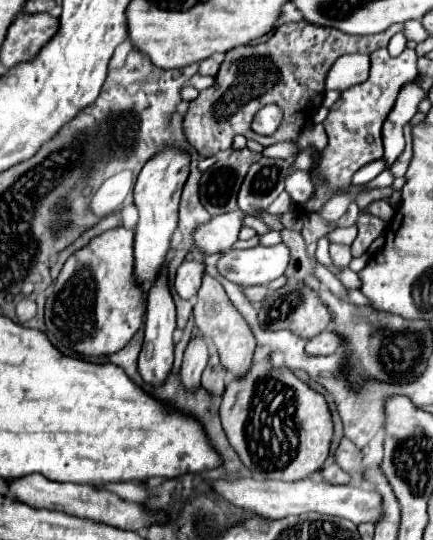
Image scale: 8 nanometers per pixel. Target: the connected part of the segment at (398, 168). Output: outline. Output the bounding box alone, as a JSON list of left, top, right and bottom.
[391,123,413,177]

